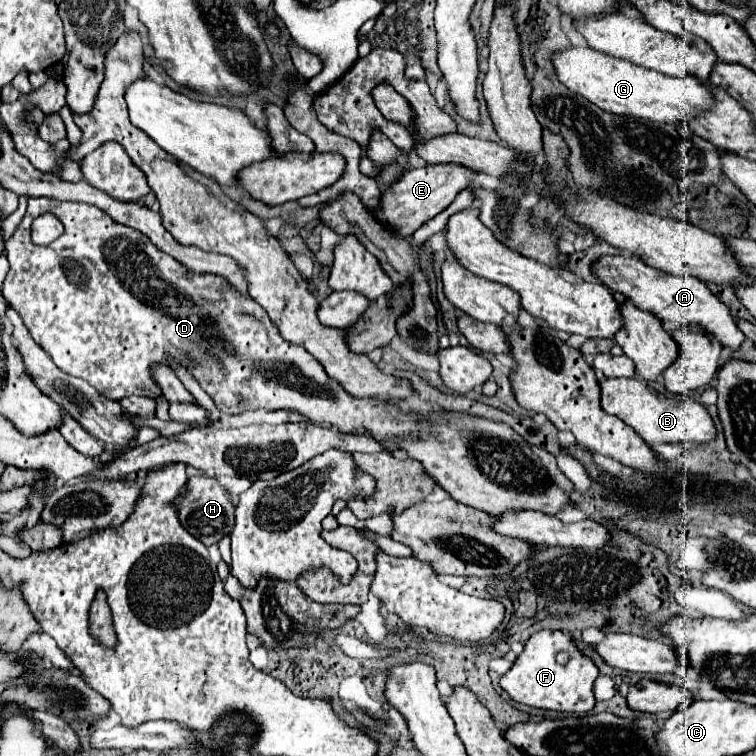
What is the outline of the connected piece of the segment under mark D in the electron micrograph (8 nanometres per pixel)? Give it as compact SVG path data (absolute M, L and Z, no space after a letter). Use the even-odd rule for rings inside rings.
M31 197L29 199L29 207L27 207L27 213L21 221L21 225L17 227L17 231L13 233L13 237L5 243L5 249L7 249L7 259L9 259L9 273L5 277L5 283L3 283L3 297L19 311L19 315L23 317L23 323L27 325L33 341L37 345L41 345L49 355L51 359L55 361L57 367L61 367L65 373L73 375L73 377L79 377L79 379L85 379L89 381L101 395L109 397L109 399L123 399L123 397L129 397L129 395L141 395L141 397L157 397L161 395L161 391L157 389L157 385L153 385L151 381L151 375L149 375L149 367L151 363L165 363L163 359L163 353L171 353L177 361L181 361L183 365L185 359L183 359L183 353L191 353L199 365L197 367L189 367L189 371L195 375L195 379L201 383L201 387L211 395L211 399L215 401L217 409L221 413L243 413L247 409L269 409L269 411L275 411L275 409L293 409L301 415L305 415L307 419L311 421L317 421L317 423L331 423L335 427L339 427L341 431L345 433L351 433L355 427L363 427L367 431L371 431L377 439L389 439L385 441L385 447L389 451L397 451L397 449L403 449L407 451L407 455L411 459L417 459L423 463L425 471L437 481L437 485L441 485L455 501L459 503L465 503L465 505L473 505L475 509L481 509L489 515L493 513L505 513L505 509L533 509L533 511L541 511L541 513L547 513L547 515L557 515L561 509L565 509L567 505L573 503L571 495L575 491L573 483L561 473L559 465L557 465L557 459L555 455L551 455L549 451L541 449L541 447L533 447L529 445L519 433L515 433L509 425L505 423L497 423L497 421L491 421L491 419L485 419L485 417L471 417L471 419L457 419L457 417L449 417L449 415L441 415L441 413L429 413L427 415L427 421L421 423L417 421L415 417L411 417L409 413L397 409L395 405L387 405L385 401L379 401L379 399L355 399L351 397L349 393L345 393L345 389L341 385L337 385L337 381L329 379L323 365L315 361L315 357L311 353L307 353L303 347L299 345L293 345L289 341L285 341L279 333L279 329L273 325L273 321L269 319L269 315L265 313L265 309L261 305L257 305L253 299L247 299L247 297L241 297L225 279L217 277L217 275L193 275L189 273L181 263L177 263L173 257L169 257L167 253L163 253L161 249L157 249L149 237L145 237L141 231L135 231L127 225L121 225L117 221L113 221L107 213L103 213L101 209L93 207L93 205L87 205L87 203L71 203L71 201L57 201L57 199L47 199L47 197ZM45 211L51 211L53 215L59 217L59 221L63 223L65 231L61 235L61 239L55 239L51 245L35 245L31 241L31 223L35 217L43 215Z

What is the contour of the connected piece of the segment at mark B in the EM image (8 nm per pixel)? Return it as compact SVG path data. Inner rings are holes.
M601 379L601 407L633 427L649 445L659 443L709 443L717 437L715 423L705 405L689 397L667 397L639 379Z

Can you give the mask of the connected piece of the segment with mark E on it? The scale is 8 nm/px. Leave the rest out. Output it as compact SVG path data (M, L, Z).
M449 163L411 169L393 187L389 187L383 193L381 211L377 213L377 217L383 225L389 225L399 235L413 235L425 221L433 219L437 213L447 209L459 191L473 185L473 179L477 175L479 173L473 173L473 169L465 169L463 165L449 165Z

